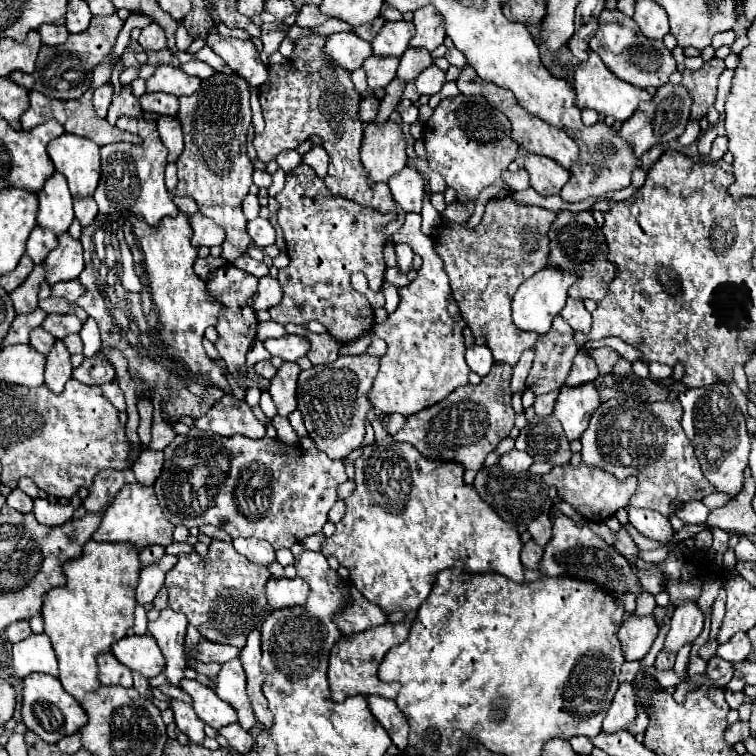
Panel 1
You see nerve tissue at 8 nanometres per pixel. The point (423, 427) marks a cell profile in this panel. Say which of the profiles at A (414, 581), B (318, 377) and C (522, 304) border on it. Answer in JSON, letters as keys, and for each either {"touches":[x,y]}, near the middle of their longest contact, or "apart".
{"A":{"touches":[432,458]},"B":"apart","C":"apart"}

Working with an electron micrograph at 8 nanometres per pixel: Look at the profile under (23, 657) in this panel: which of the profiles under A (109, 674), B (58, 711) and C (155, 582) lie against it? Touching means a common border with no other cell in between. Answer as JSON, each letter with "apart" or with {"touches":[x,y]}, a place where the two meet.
{"A":"apart","B":{"touches":[41,672]},"C":"apart"}

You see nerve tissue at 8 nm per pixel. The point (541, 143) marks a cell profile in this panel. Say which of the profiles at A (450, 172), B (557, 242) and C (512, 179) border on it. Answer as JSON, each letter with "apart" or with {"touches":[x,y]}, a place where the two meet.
{"A":{"touches":[499,110]},"B":"apart","C":"apart"}

